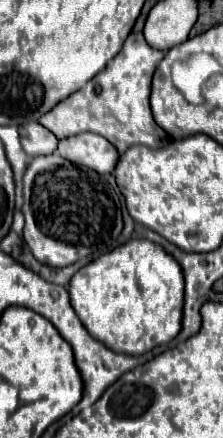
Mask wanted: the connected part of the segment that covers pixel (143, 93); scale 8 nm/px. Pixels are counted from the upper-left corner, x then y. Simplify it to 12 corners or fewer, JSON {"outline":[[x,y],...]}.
{"outline":[[132,32],[82,90],[40,118],[94,132],[120,154],[172,138],[150,110],[164,52]]}

